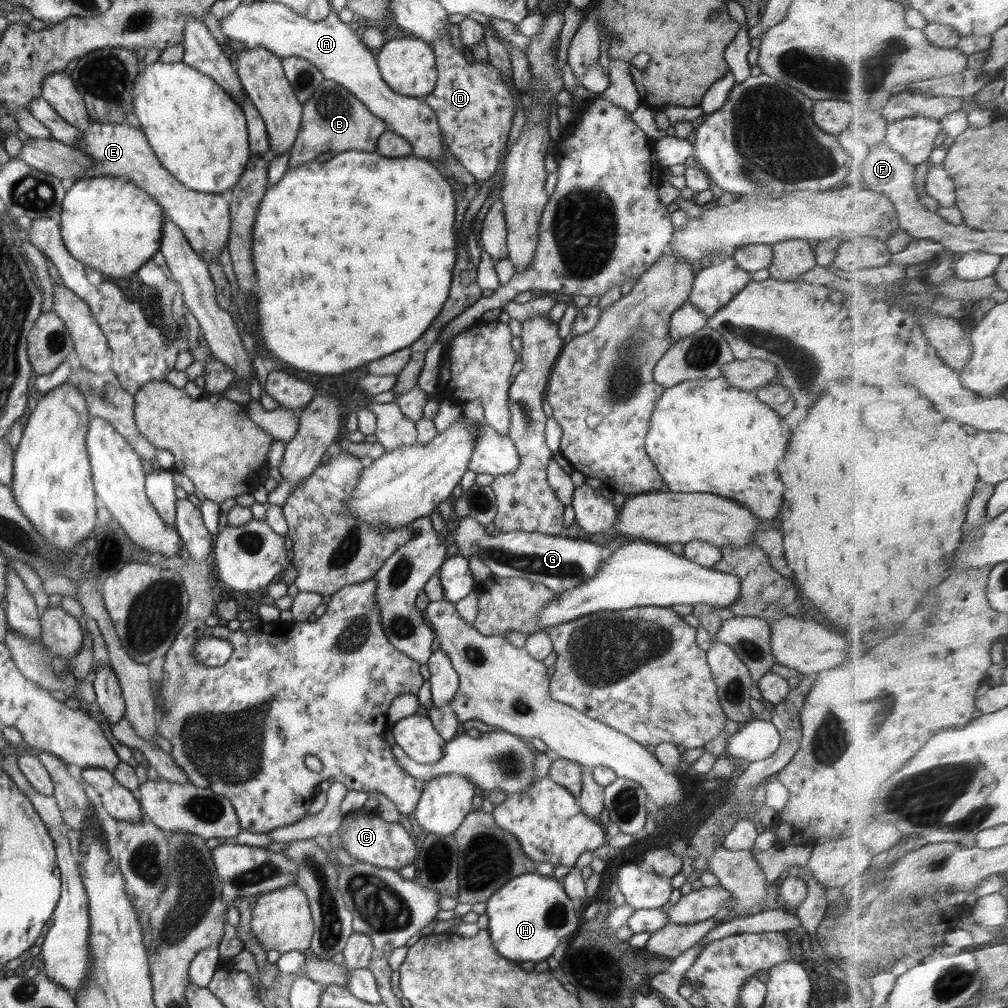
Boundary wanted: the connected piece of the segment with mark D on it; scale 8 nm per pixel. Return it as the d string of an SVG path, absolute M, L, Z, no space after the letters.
M438 37L431 42L437 70L436 87L432 93L422 98L436 113L438 130L442 132L442 140L450 152L456 156L462 166L466 168L474 178L482 182L490 179L496 172L498 158L501 155L505 142L509 139L512 118L514 116L514 94L508 90L506 82L500 71L492 62L475 62L469 53L459 53L454 47L455 37Z

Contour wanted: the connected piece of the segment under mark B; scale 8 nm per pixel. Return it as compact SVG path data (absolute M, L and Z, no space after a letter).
M323 82L316 88L314 96L303 105L302 122L295 143L289 150L289 168L296 168L305 162L314 160L320 154L329 152L332 155L340 154L348 150L362 150L374 153L378 138L387 130L386 123L380 121L348 90L338 83Z

